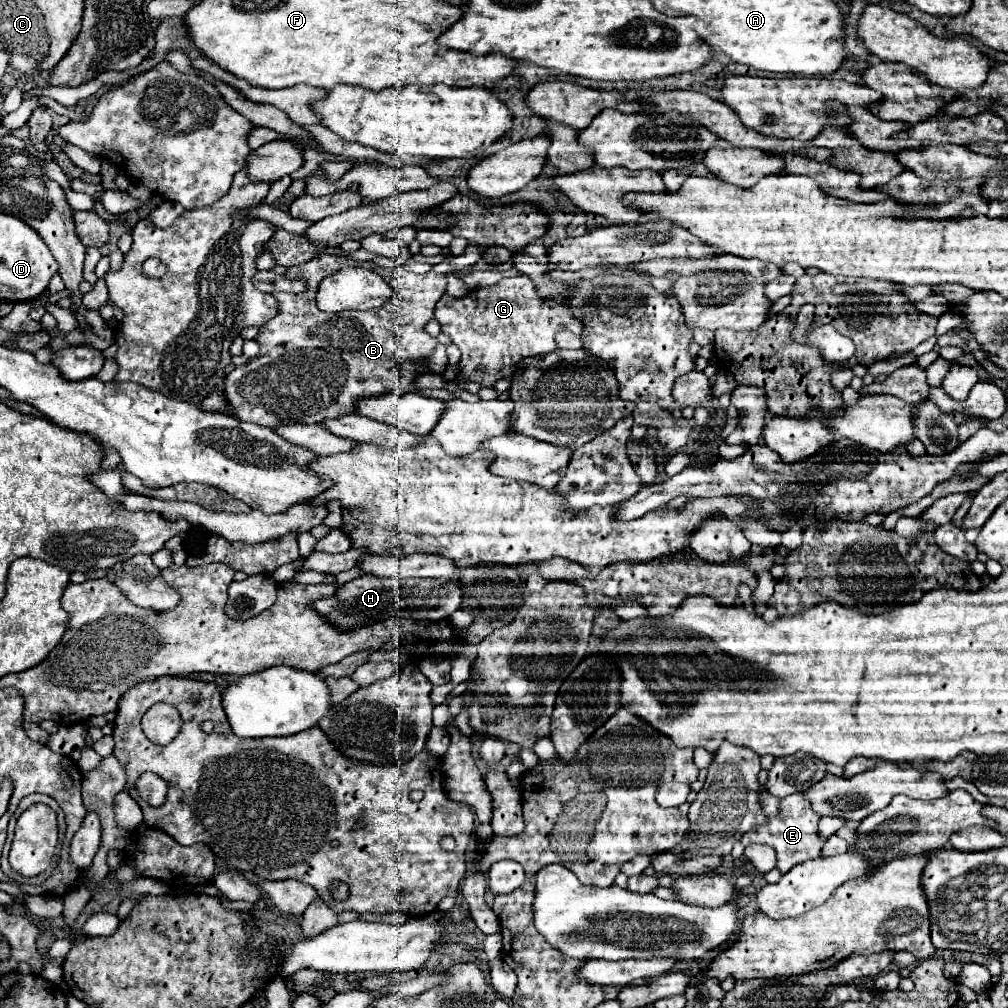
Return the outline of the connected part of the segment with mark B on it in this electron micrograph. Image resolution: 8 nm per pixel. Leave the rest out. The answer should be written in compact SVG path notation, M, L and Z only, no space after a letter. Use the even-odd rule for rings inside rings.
M321 253L303 265L289 267L285 277L301 279L309 287L299 295L273 293L279 301L279 311L255 337L259 355L235 367L225 377L223 391L237 419L263 427L293 423L313 425L355 413L359 399L385 393L403 395L417 389L415 377L425 373L427 359L435 353L437 345L437 339L425 333L425 325L433 319L435 303L445 293L445 275L435 271L417 275L403 267L381 269L373 263ZM347 265L363 267L383 277L393 289L391 299L371 311L319 311L315 305L319 283Z

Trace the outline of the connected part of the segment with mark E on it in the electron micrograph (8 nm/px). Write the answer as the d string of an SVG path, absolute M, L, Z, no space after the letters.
M763 793L763 811L765 815L769 817L769 823L763 825L763 827L753 827L749 833L743 835L741 843L743 845L749 845L749 843L763 843L763 845L769 845L775 849L777 853L777 869L781 873L787 873L791 867L807 861L807 859L813 859L813 857L819 857L821 855L821 849L825 845L825 841L819 837L819 829L817 829L817 823L821 819L821 815L817 815L813 809L811 809L811 803L805 799L803 793L793 793L793 795L787 795L787 797L773 797L771 793Z

